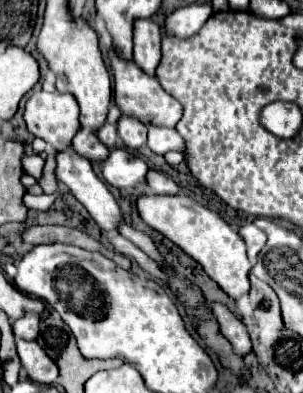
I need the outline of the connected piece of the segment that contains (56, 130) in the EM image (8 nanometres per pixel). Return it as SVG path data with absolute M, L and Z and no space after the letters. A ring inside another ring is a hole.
M34 92L26 102L28 130L48 142L56 152L66 150L78 132L78 104L72 94Z

